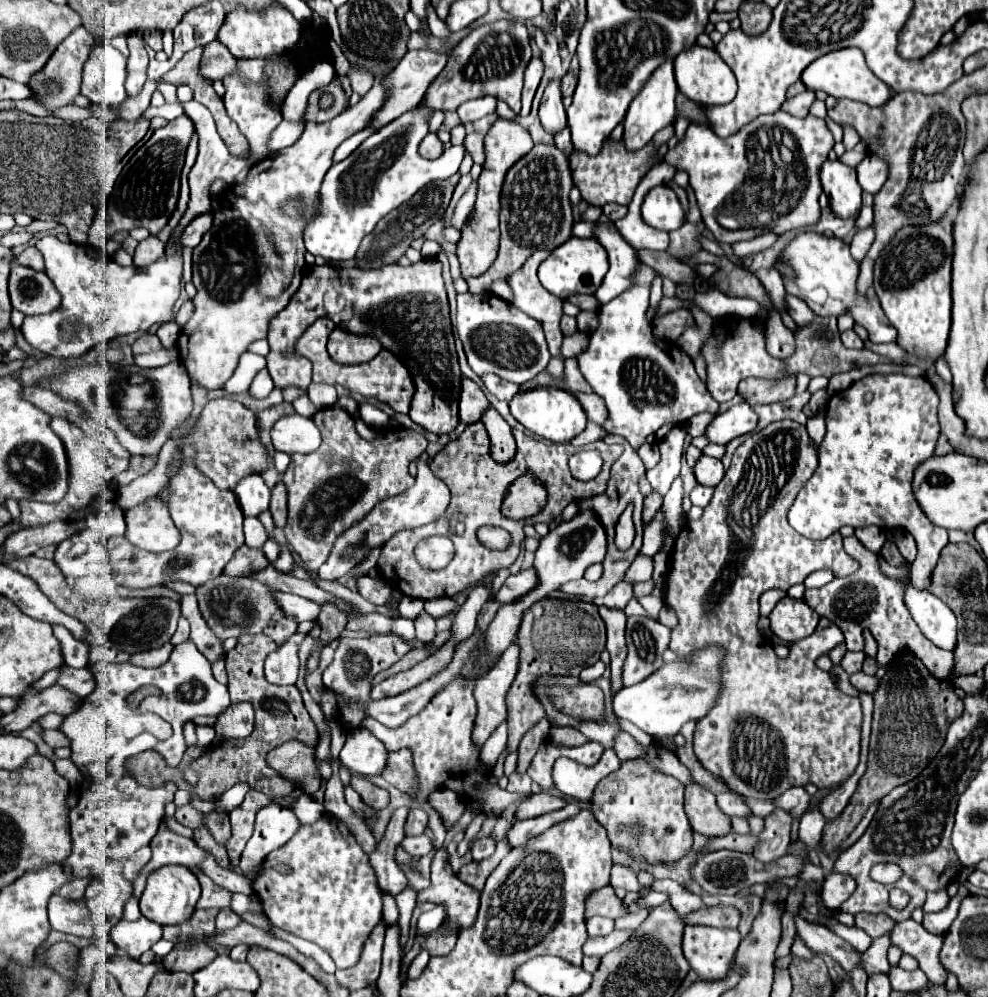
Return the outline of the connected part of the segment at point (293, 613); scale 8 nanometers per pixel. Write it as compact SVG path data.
M275 592L275 598L281 604L281 608L285 610L287 618L291 618L295 622L305 622L305 620L315 622L319 618L321 606L317 606L315 602L309 602L305 598L297 598L293 594L281 594L281 592Z

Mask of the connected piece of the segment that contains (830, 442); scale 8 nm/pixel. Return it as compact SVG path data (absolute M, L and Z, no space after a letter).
M869 374L857 382L853 382L847 390L841 390L831 396L827 404L825 424L827 434L819 450L819 466L809 482L797 494L791 510L789 524L811 540L823 540L831 532L837 532L841 526L881 526L881 528L905 528L913 534L917 542L917 558L911 564L911 584L917 590L927 590L931 582L933 568L939 560L939 552L949 542L947 530L933 526L929 518L925 518L923 510L917 506L913 498L911 480L913 470L925 460L933 456L937 438L939 438L939 422L937 422L937 406L939 396L927 378L905 376L905 374Z

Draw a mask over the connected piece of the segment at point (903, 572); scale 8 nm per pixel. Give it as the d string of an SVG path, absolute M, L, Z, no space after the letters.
M881 558L881 570L883 570L885 576L895 578L895 580L903 580L903 578L909 576L909 566L903 566L903 568L901 566L891 566L883 558Z

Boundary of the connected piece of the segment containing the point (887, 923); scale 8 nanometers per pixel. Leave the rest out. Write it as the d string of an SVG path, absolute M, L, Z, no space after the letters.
M857 914L855 916L855 926L865 930L871 938L879 938L891 930L895 922L885 916L885 914Z

